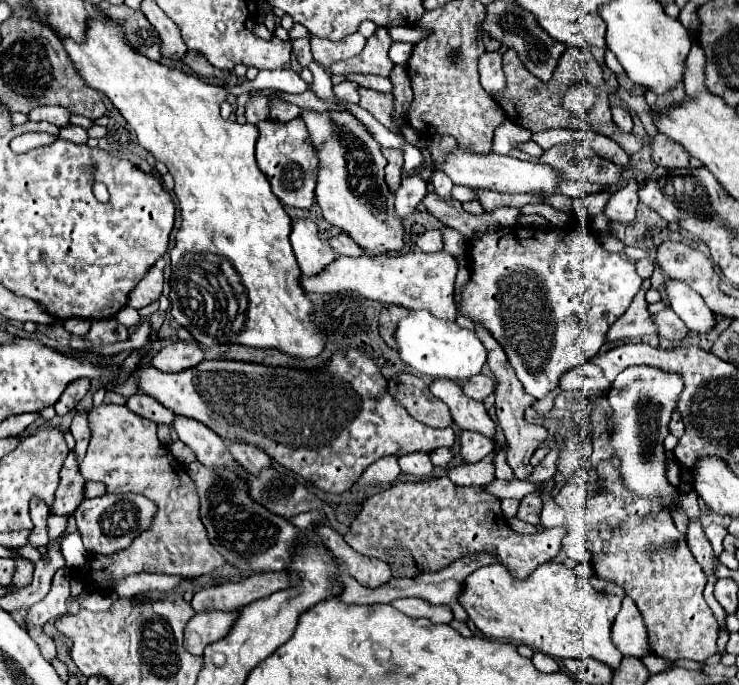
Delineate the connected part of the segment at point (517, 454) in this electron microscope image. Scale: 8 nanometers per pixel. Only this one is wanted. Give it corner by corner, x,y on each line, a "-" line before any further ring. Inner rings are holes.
481,325
475,327
475,333
477,333
477,337
483,341
483,345
487,349
487,365
491,367
493,379
497,383
497,389
495,389
497,403
495,405
497,405
497,421
499,421
503,433
505,433
505,439
507,439
507,463
511,465
511,469
513,469
517,479
529,479
529,475
533,471
533,467
529,465
529,459
531,459
533,451
547,439
547,429
545,427
537,427
537,425
525,421
523,411
533,401
531,401
531,395
527,395
523,391
523,385
519,383
519,379
515,379
515,373
511,371
511,365
507,363
503,347
499,347
497,341
491,337
491,333
487,333

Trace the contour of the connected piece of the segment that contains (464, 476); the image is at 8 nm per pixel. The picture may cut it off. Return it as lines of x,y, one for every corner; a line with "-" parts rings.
496,444
493,453
489,453
485,459
481,459
479,463
473,465
453,465
447,469
447,477
455,483
455,485
489,485
491,481
495,481
495,465
493,459
497,455
499,447

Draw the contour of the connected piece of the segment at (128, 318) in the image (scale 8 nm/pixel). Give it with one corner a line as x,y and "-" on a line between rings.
123,307
119,313
117,313
117,317
115,317
121,325
125,325
125,327
135,327
135,325
139,325
139,313
137,313
137,309
133,309
133,307

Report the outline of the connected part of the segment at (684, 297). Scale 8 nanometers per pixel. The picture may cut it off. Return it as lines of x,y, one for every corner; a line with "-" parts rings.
673,279
667,283
667,293
671,309
685,321
689,331
709,333
717,325
715,313
705,305
697,291
687,287
687,283

